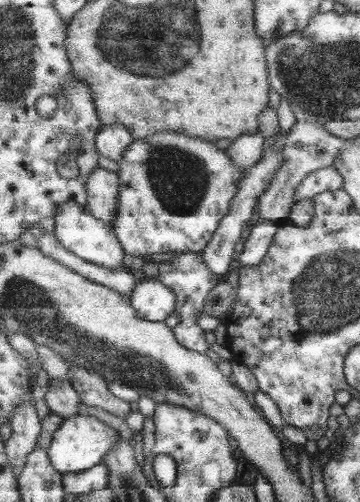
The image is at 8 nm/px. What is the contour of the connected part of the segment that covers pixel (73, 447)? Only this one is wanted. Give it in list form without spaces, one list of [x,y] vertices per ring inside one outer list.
[[[80,413],[74,417],[65,418],[60,429],[54,434],[49,447],[49,456],[54,467],[61,473],[80,473],[94,468],[103,461],[103,457],[111,452],[122,439],[121,433],[90,414]]]

